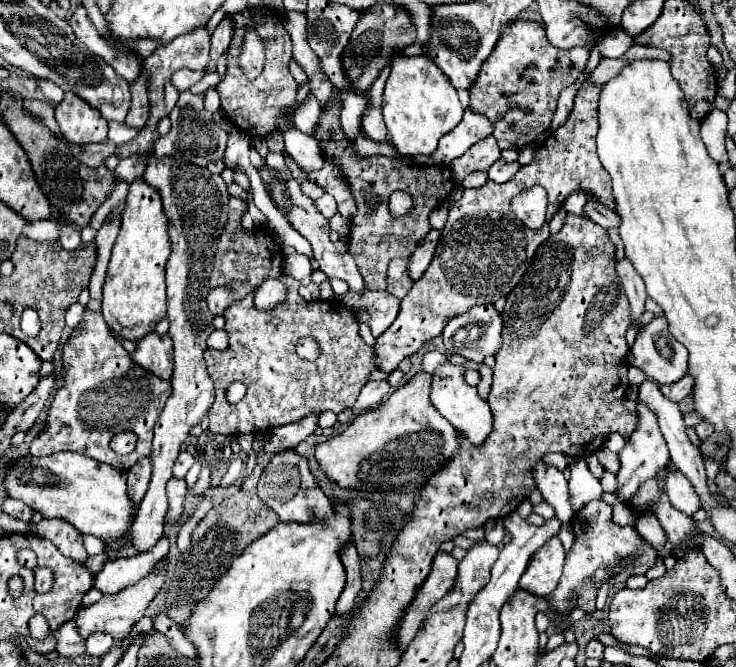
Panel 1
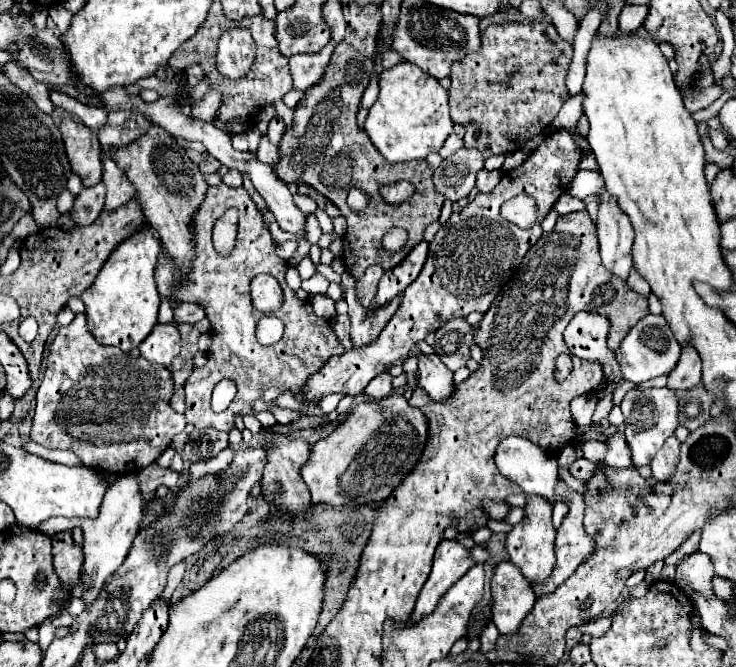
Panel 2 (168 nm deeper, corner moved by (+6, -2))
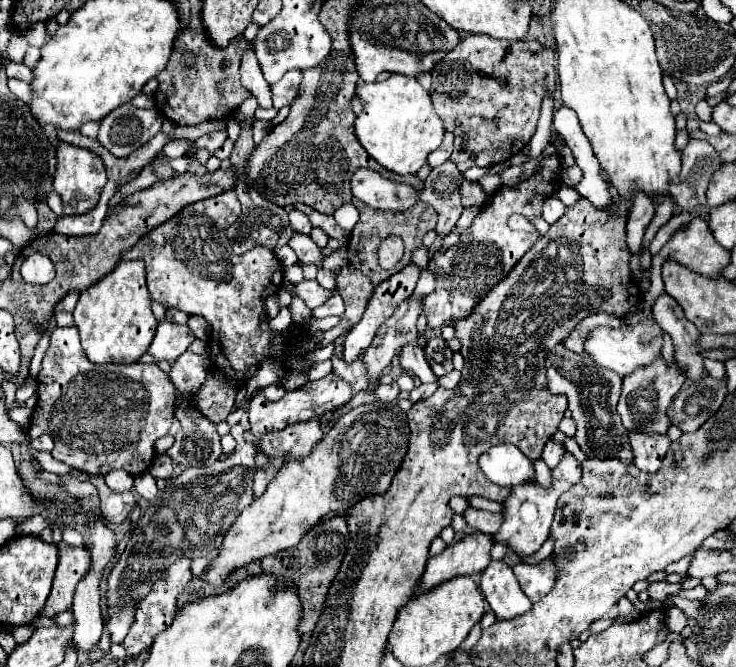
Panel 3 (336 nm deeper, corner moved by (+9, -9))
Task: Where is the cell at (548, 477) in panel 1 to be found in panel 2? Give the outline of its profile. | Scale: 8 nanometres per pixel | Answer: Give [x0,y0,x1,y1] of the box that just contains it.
[495,436,559,504]

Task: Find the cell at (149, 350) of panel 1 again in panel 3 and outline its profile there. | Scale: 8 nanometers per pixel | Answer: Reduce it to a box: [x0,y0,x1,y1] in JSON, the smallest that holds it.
[148,321,194,363]

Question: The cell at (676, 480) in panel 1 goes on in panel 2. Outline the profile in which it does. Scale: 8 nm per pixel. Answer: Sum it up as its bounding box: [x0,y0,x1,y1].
[649,436,681,480]

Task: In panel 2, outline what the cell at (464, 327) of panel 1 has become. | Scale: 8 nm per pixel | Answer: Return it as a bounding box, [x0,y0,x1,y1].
[435,318,473,370]

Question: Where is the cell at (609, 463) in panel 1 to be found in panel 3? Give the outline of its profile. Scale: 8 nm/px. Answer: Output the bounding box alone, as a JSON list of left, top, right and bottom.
[546,345,632,465]

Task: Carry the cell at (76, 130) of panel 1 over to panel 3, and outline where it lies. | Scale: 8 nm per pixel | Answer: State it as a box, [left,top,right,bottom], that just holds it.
[54,141,108,215]

